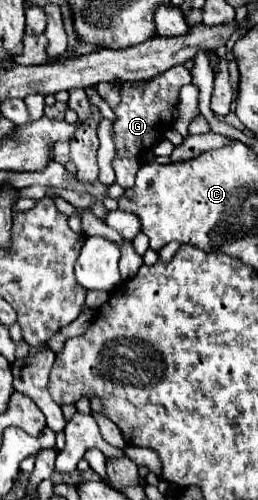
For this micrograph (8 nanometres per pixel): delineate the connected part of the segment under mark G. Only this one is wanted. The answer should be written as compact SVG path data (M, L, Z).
M176 66L176 68L170 68L168 72L152 78L144 90L136 90L130 84L126 84L122 88L122 102L118 104L118 108L114 108L116 122L112 124L112 136L116 142L114 170L116 170L116 182L122 188L134 186L134 176L140 170L138 156L144 150L152 148L160 140L160 134L172 126L172 122L174 122L172 110L178 102L178 92L188 82L192 82L190 72L184 66Z

